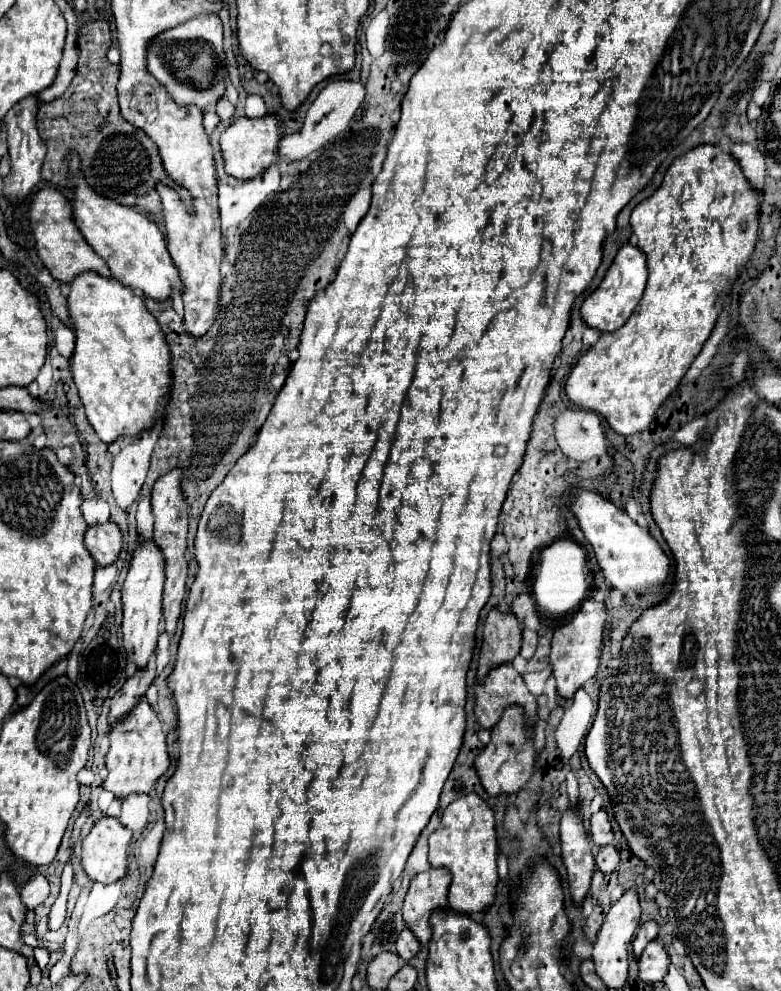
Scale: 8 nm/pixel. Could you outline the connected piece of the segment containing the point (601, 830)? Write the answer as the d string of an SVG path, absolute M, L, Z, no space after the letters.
M605 807L591 817L591 823L589 823L589 825L591 825L591 827L589 827L591 841L593 841L597 847L603 847L603 845L611 845L611 843L613 843L615 835L613 835L611 821L609 821L609 815L607 815L607 809L605 809Z

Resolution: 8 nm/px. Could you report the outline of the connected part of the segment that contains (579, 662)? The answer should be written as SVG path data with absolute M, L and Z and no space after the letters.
M589 597L583 601L581 609L577 613L573 613L571 619L567 619L563 625L559 625L555 629L553 647L551 647L551 667L553 667L553 675L557 679L557 693L561 697L571 699L573 693L579 687L583 687L583 683L589 681L597 673L601 649L603 649L605 619L607 619L605 603Z

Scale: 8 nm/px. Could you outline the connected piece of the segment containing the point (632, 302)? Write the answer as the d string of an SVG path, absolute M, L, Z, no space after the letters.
M625 243L617 251L617 257L615 257L613 265L609 267L601 285L583 301L583 305L581 305L583 321L589 327L593 327L597 331L603 331L603 333L611 333L611 331L619 329L631 317L635 307L639 305L645 283L647 283L647 257L635 245Z

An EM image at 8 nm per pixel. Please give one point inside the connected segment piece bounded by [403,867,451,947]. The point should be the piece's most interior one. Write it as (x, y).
(428, 890)

